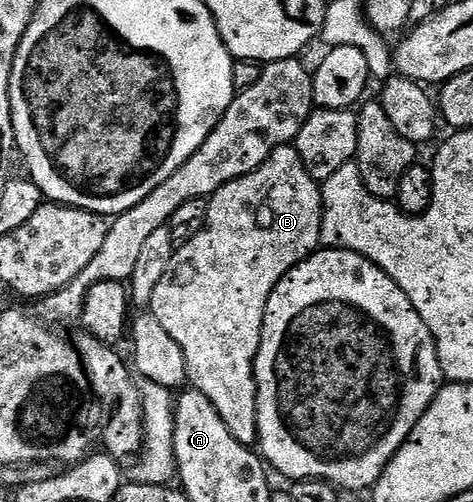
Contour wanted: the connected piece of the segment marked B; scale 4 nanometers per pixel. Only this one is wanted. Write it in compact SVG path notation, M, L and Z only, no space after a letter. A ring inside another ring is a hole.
M296 147L277 148L263 166L208 197L207 226L174 251L167 274L155 286L151 314L179 342L187 362L188 383L219 410L219 418L241 444L257 444L257 375L253 366L261 345L267 302L290 270L318 251L321 244L321 190L307 174Z

